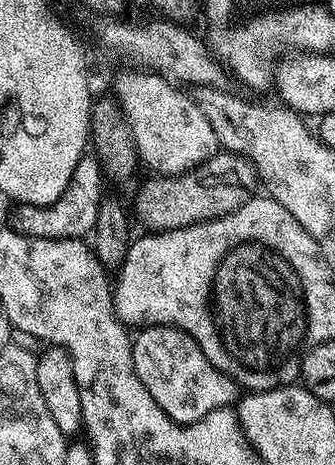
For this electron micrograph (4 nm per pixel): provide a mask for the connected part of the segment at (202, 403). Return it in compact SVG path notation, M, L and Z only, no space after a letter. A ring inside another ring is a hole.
M149 324L137 332L140 333L135 333L132 341L134 374L138 374L142 386L150 390L150 398L154 398L174 422L193 424L214 410L237 403L236 381L213 366L189 332L170 324Z

